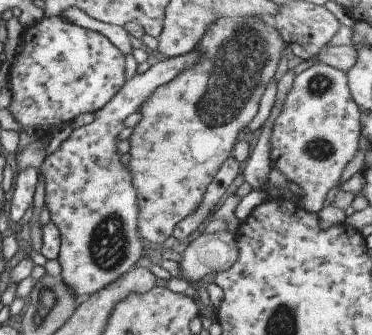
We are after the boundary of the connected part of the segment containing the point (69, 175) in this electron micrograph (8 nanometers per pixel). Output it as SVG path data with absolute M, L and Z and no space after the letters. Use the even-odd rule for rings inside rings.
M192 49L188 53L164 58L163 61L150 66L145 72L134 76L107 101L96 113L93 121L85 126L74 129L60 147L45 157L38 167L38 174L44 177L44 202L49 211L49 219L54 222L60 234L60 245L57 261L60 266L58 277L71 291L77 300L105 288L108 284L130 270L141 256L142 245L138 241L137 232L137 195L131 184L131 174L127 167L120 165L115 153L116 135L122 130L122 120L141 108L141 103L161 85L174 79L182 70L188 69L199 59L199 53Z

